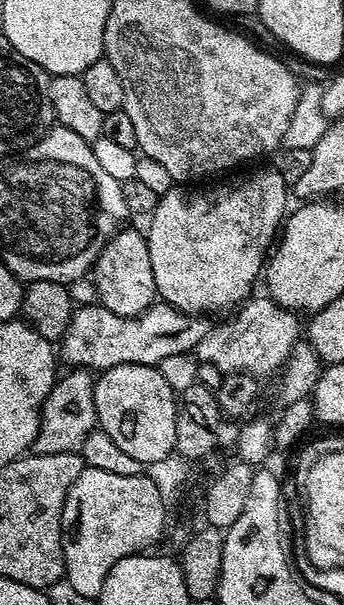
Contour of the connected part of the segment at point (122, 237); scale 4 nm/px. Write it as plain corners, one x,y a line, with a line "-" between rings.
129,227
119,229
94,260
92,280
98,292
97,304
103,305
108,311
121,317
139,317
145,309
155,304
158,288
152,275
152,255
146,246
143,230
129,229

